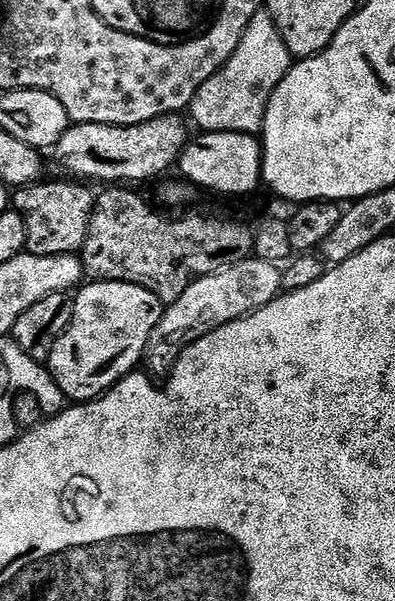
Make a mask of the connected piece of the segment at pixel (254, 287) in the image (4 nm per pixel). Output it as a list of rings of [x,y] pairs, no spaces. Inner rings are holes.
[[[252,255],[223,271],[191,283],[191,287],[187,287],[187,291],[183,291],[179,299],[168,302],[155,331],[151,331],[151,339],[147,339],[143,358],[144,368],[154,378],[164,378],[172,373],[173,365],[188,345],[193,345],[199,339],[203,339],[203,335],[235,319],[246,317],[248,313],[253,313],[264,305],[270,305],[281,292],[281,269]]]

